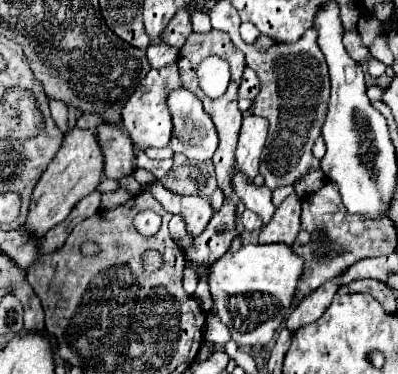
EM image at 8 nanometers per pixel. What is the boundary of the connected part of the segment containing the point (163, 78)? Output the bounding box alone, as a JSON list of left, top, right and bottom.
[121,61,183,149]

